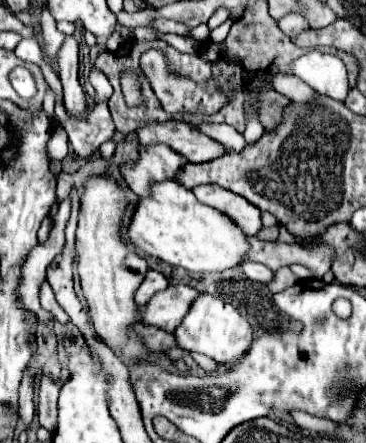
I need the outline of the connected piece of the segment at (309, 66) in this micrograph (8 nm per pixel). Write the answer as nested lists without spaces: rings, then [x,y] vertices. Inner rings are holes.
[[[309,51],[291,63],[291,73],[303,79],[317,93],[333,99],[347,95],[347,71],[339,57],[321,51]]]

